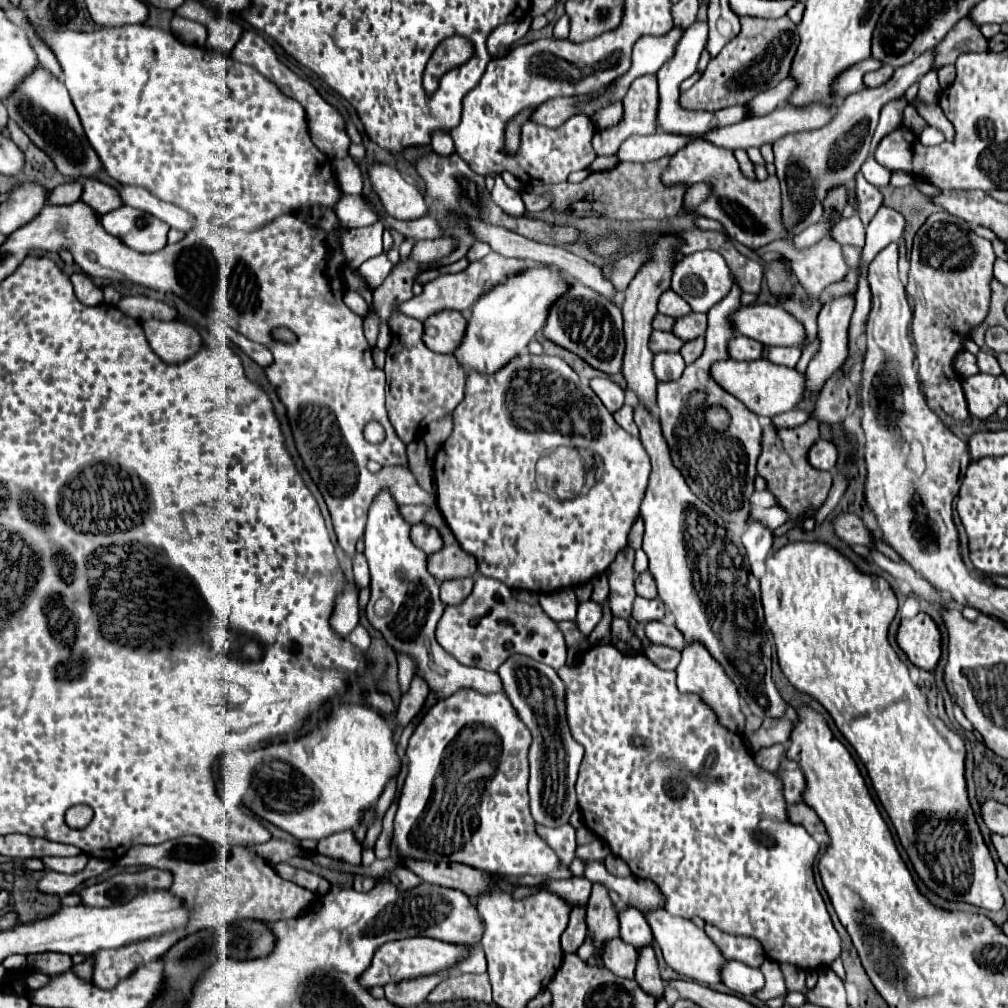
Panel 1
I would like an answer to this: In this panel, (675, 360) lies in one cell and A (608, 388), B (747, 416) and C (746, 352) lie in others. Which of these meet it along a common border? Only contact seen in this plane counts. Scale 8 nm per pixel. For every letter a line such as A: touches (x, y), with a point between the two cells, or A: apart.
A: apart
B: touches (674, 379)
C: apart

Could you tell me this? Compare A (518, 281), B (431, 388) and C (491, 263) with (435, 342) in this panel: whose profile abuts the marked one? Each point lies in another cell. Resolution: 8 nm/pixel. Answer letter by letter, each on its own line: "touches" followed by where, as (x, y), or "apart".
A: touches (463, 334)
B: touches (428, 347)
C: touches (445, 309)

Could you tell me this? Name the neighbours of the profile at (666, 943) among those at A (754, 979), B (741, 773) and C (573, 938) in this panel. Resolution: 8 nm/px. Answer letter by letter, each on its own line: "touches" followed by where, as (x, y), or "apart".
A: touches (722, 970)
B: touches (676, 915)
C: apart

